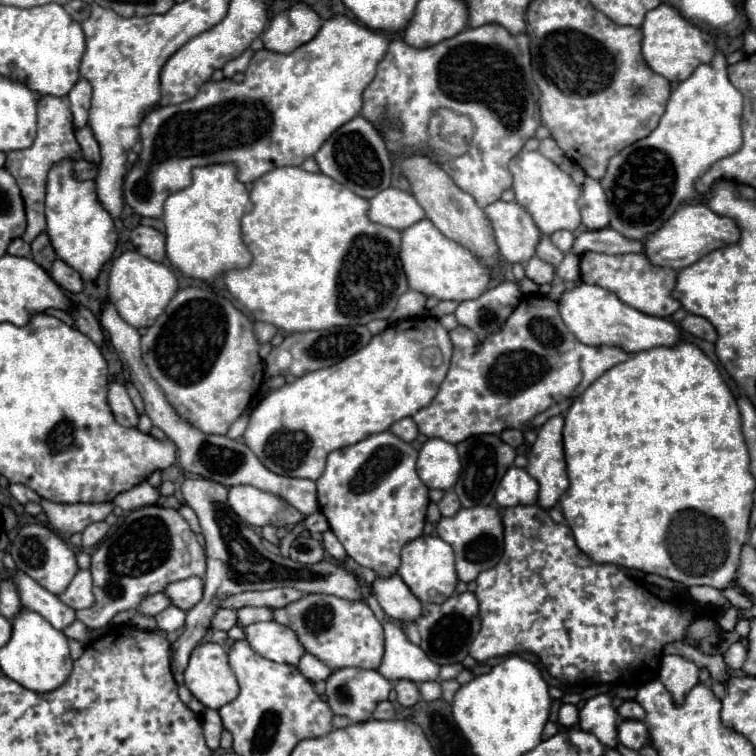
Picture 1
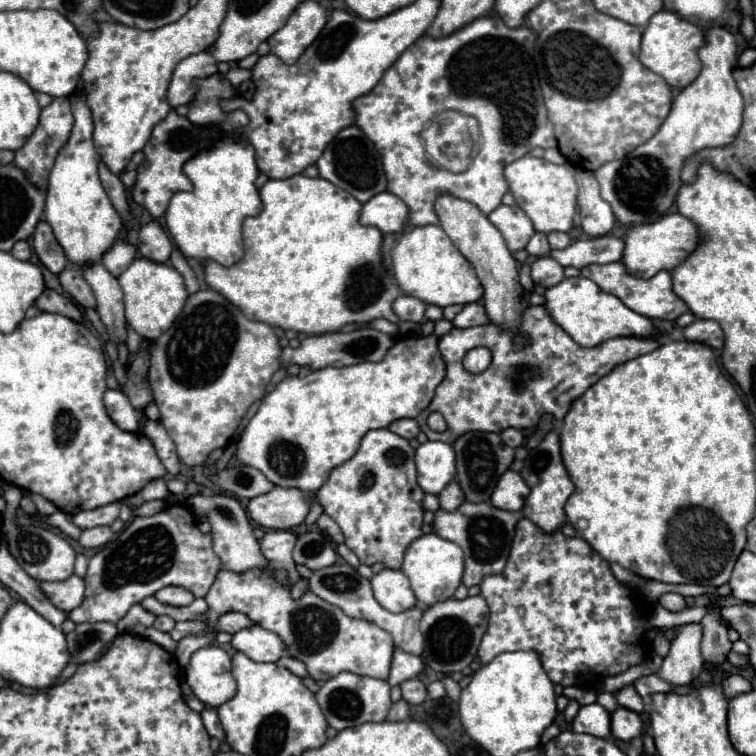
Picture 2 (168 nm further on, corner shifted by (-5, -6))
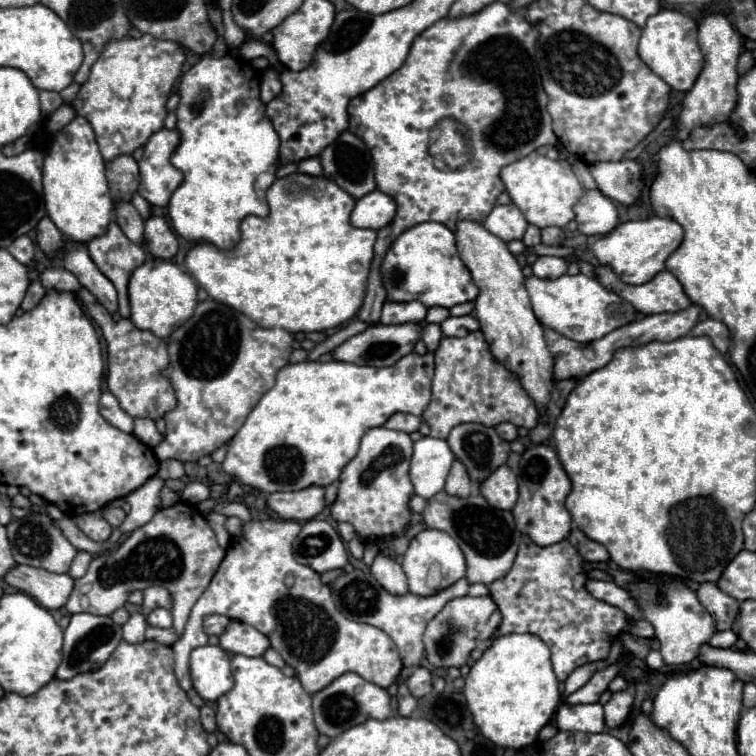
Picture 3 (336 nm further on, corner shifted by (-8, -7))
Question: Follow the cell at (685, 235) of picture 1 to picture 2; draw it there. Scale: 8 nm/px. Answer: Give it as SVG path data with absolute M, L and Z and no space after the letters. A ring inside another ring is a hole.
M677 212L667 214L653 224L641 224L637 228L627 230L623 264L627 266L627 270L631 274L635 274L639 278L651 278L653 274L661 272L661 270L671 272L681 262L685 262L685 258L689 254L693 254L693 250L697 248L697 242L699 242L699 234L697 234L695 222L689 222L689 218L685 218L683 214L677 214Z

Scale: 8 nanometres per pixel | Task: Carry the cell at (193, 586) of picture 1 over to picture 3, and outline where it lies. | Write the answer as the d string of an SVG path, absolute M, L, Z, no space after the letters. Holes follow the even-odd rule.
M146 587L142 593L144 593L144 601L142 601L144 615L148 615L148 611L156 607L164 607L164 609L172 607L172 597L164 587Z

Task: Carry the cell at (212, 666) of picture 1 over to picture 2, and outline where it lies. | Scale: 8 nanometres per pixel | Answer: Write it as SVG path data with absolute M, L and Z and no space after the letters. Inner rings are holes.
M205 646L191 656L187 684L193 694L209 708L221 706L237 692L231 674L231 656L221 646Z

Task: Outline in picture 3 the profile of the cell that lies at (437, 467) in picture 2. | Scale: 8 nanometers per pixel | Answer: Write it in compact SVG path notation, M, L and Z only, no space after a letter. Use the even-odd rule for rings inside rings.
M418 439L414 443L414 455L410 461L410 481L414 485L414 493L430 499L438 491L442 491L452 461L454 455L444 439Z

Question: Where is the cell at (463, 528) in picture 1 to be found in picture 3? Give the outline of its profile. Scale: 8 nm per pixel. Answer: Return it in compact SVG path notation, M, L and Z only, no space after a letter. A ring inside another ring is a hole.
M446 491L436 493L432 499L428 499L426 509L422 511L424 525L430 529L440 529L450 533L460 549L466 555L468 573L466 579L470 583L484 583L490 585L496 579L502 579L516 557L516 549L520 543L520 531L516 529L514 517L510 511L492 509L482 495L470 495L470 497L454 497Z

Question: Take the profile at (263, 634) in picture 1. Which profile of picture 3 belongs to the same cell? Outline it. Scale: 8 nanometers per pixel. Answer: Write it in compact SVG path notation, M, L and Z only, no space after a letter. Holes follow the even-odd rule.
M230 621L218 639L224 651L242 653L248 657L260 657L270 647L266 635L256 631L252 625L240 621Z

